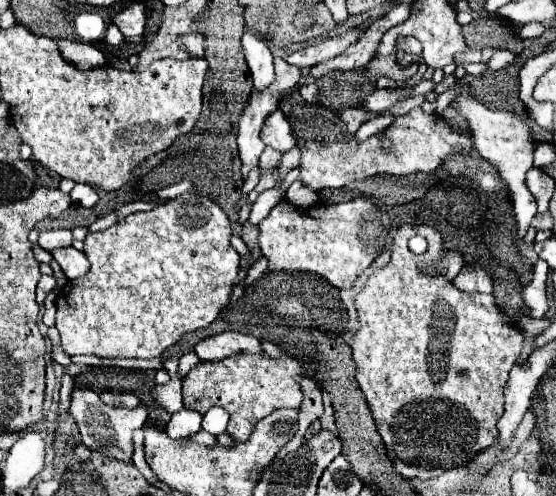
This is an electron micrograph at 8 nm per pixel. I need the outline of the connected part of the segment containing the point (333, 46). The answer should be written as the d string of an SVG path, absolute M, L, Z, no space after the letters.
M365 20L365 22L363 22L359 28L355 28L355 30L345 30L341 36L327 38L327 40L323 40L323 42L319 42L319 44L301 48L301 50L289 54L285 60L287 60L291 66L295 64L297 68L311 68L311 66L317 66L317 64L321 64L321 62L325 62L325 60L331 60L339 50L343 50L347 44L355 42L357 34L363 32L363 30L369 26L369 22L371 22L371 20Z

